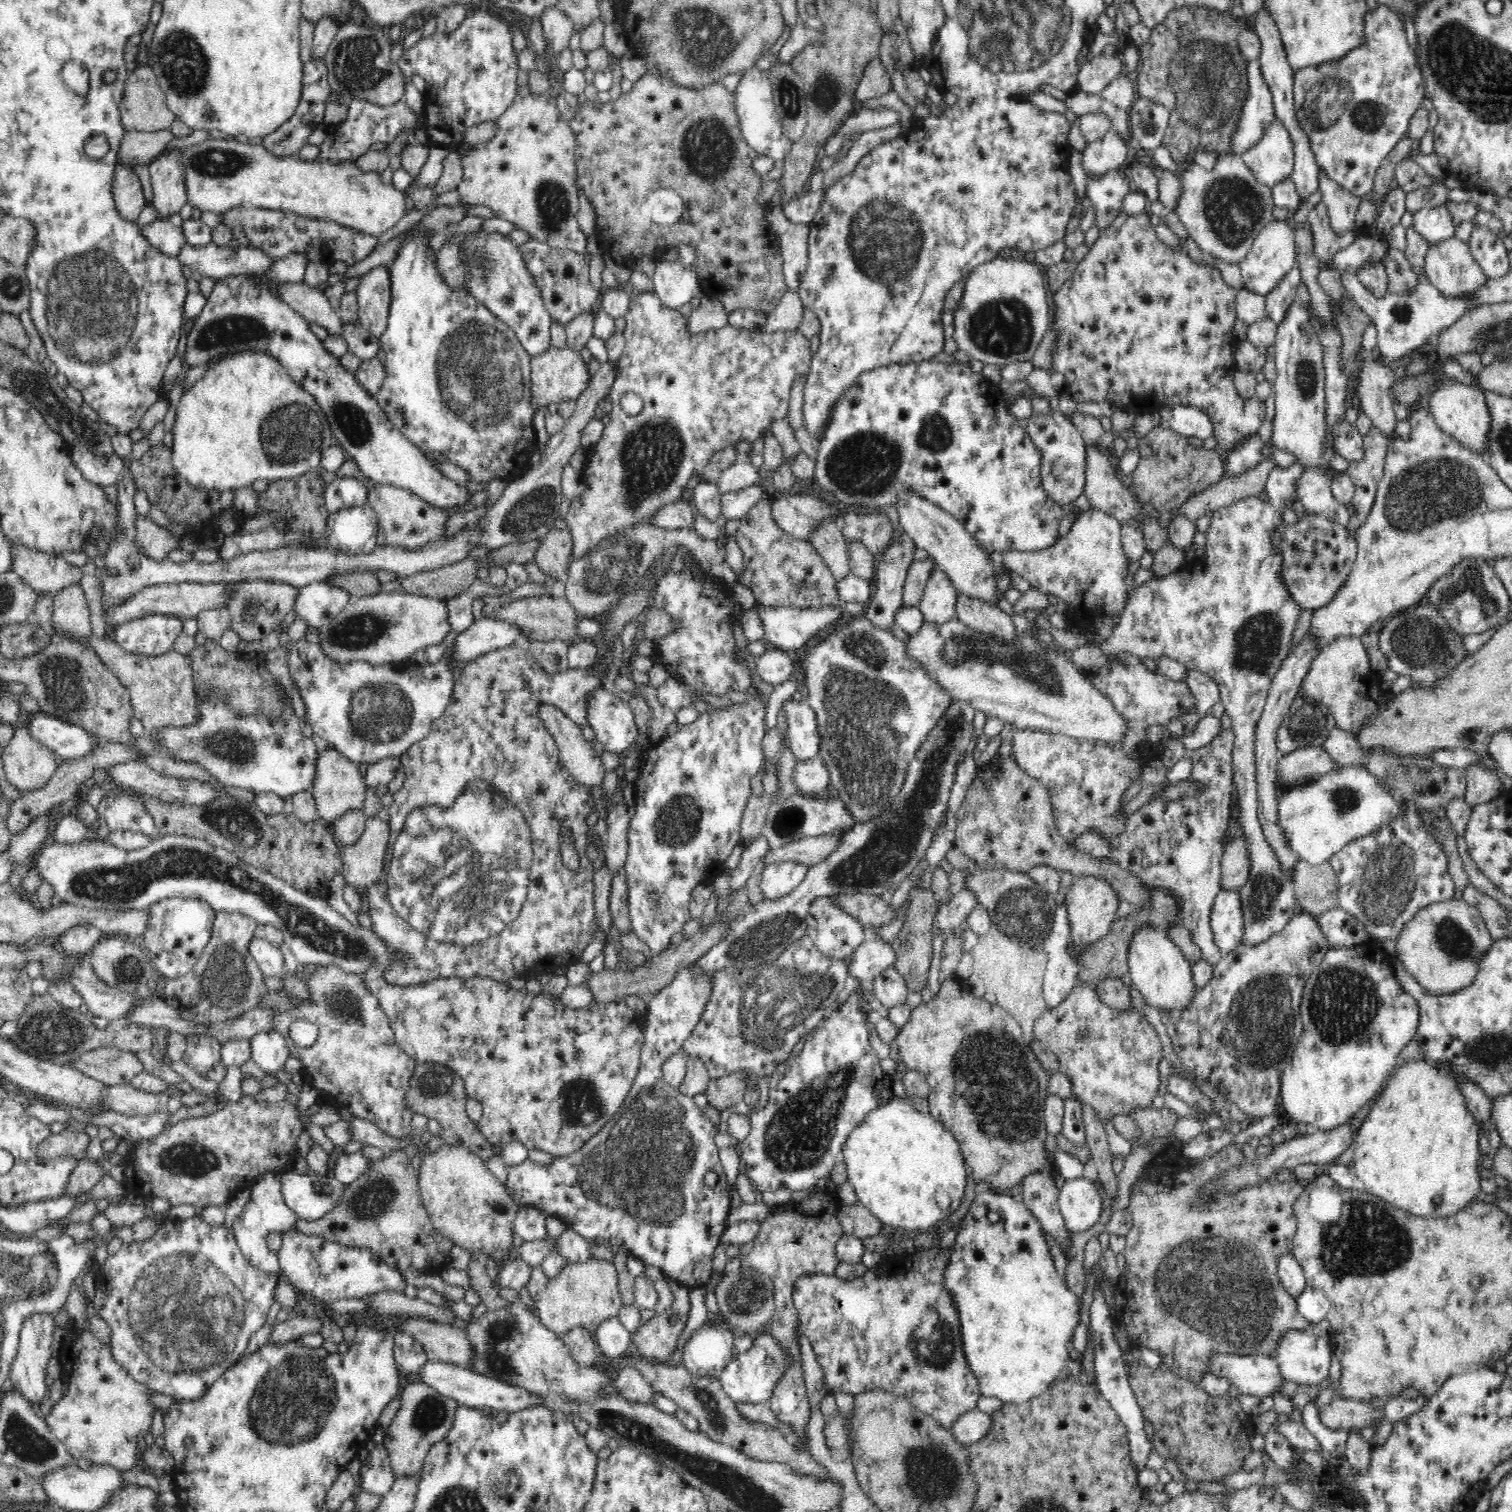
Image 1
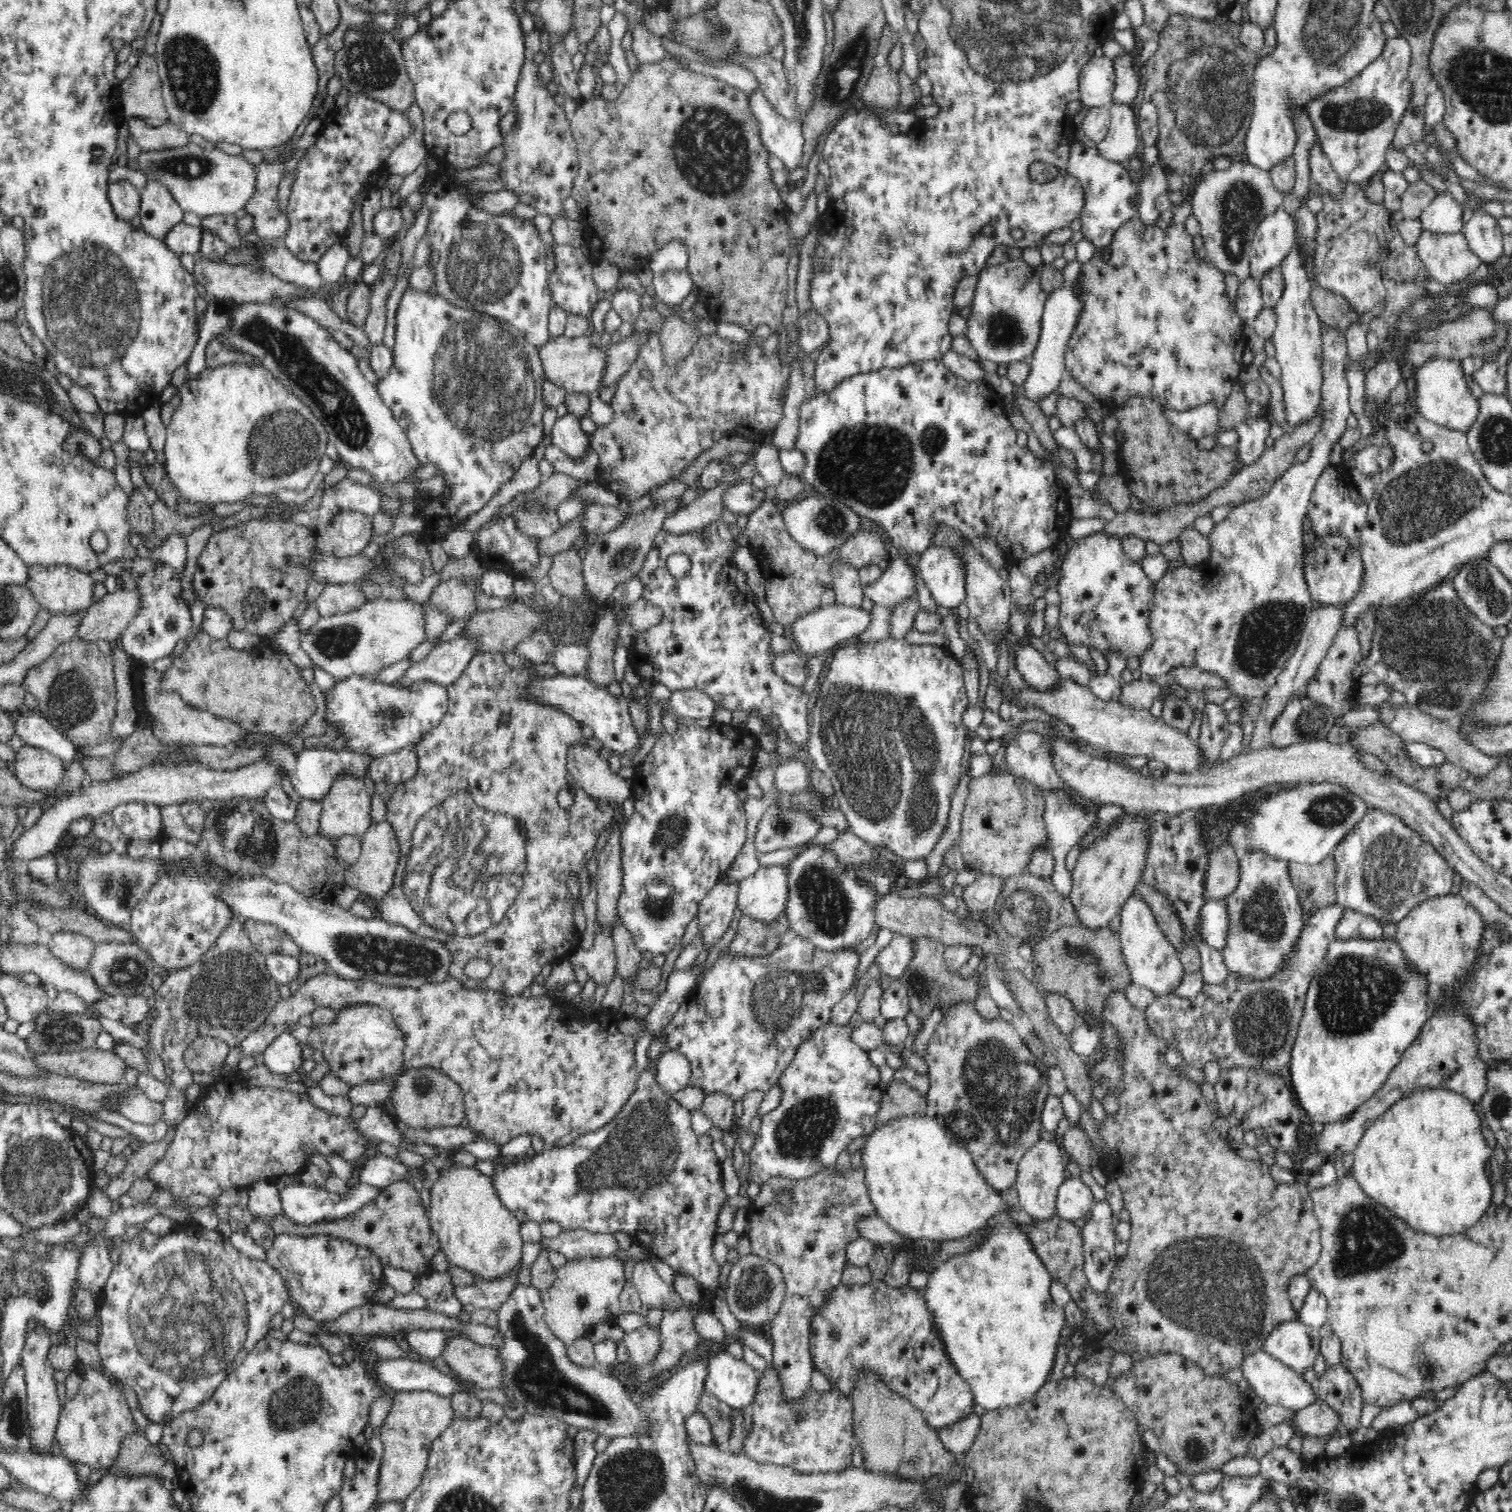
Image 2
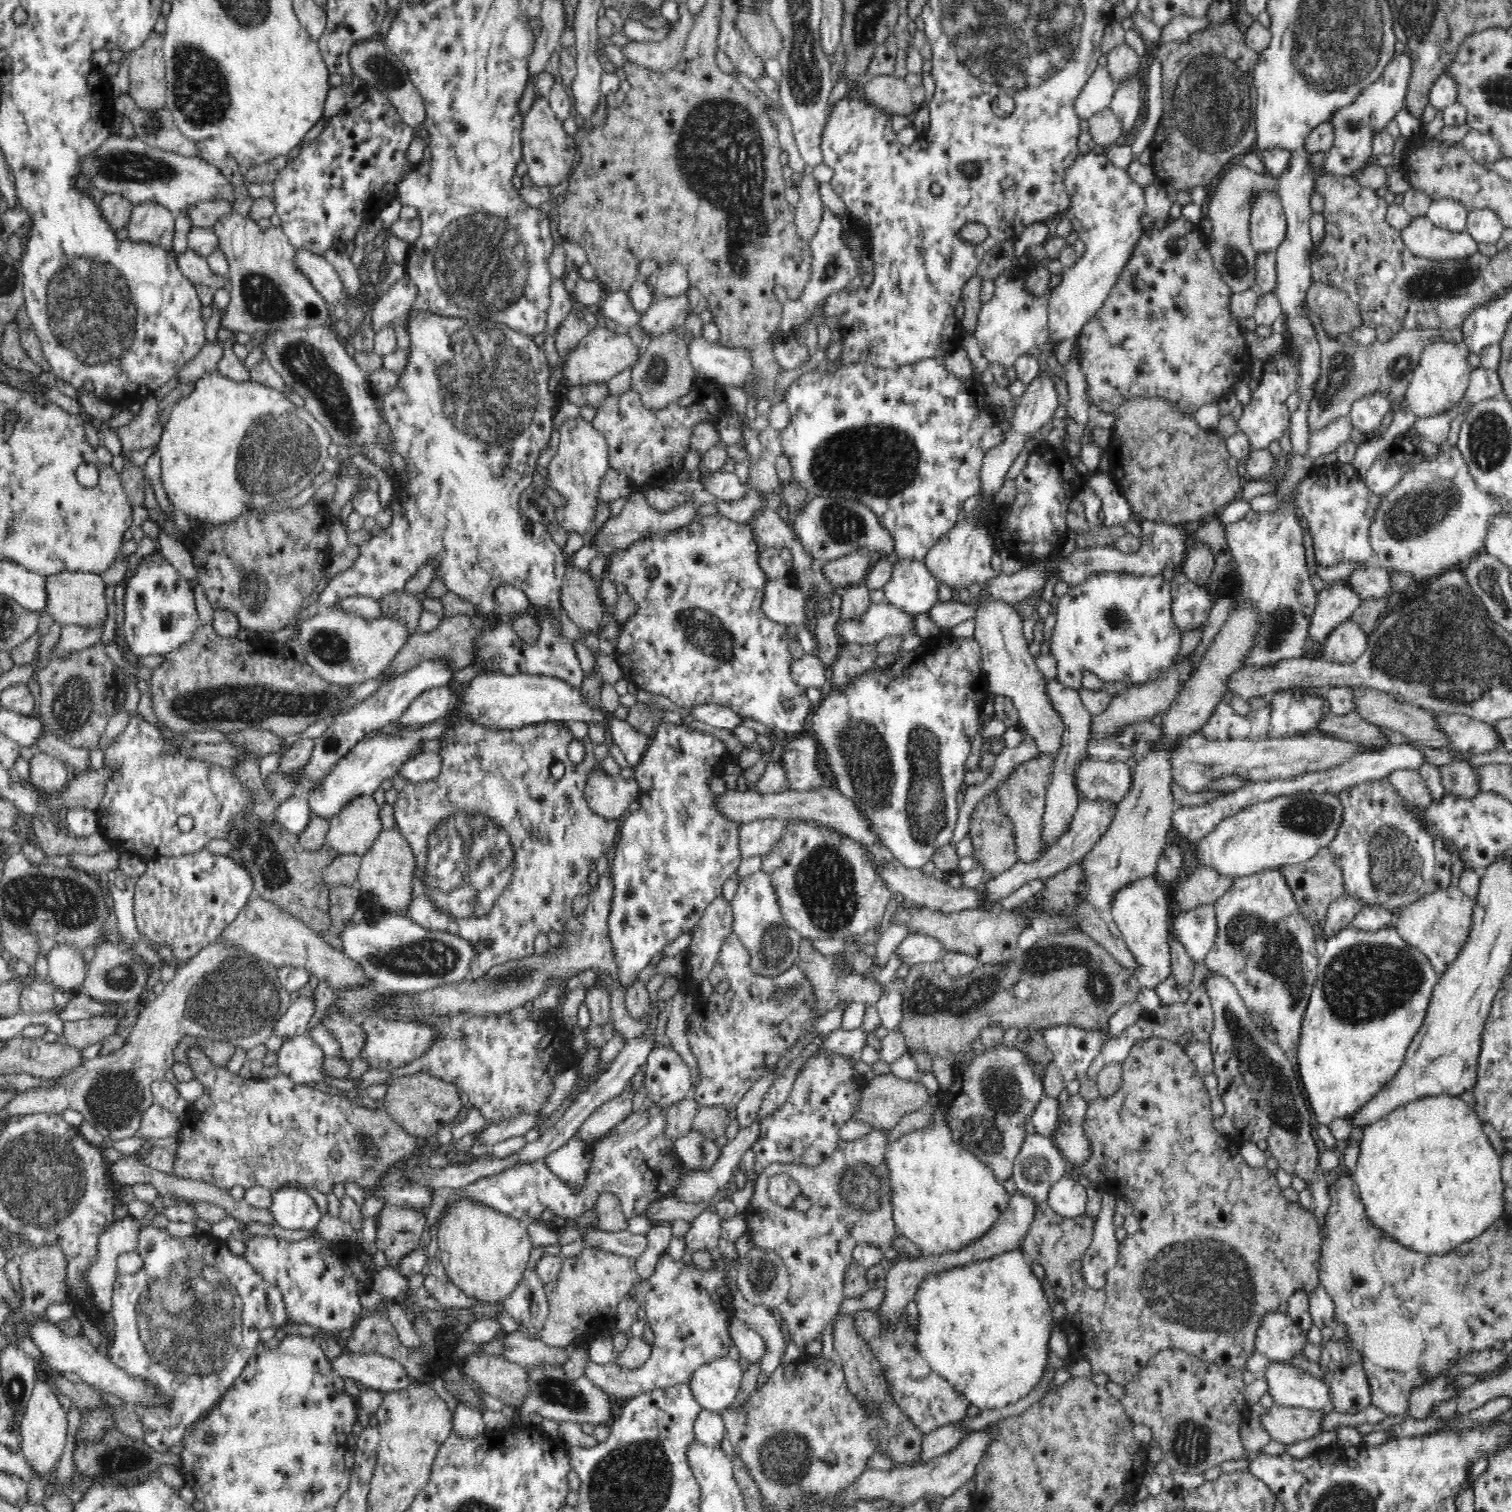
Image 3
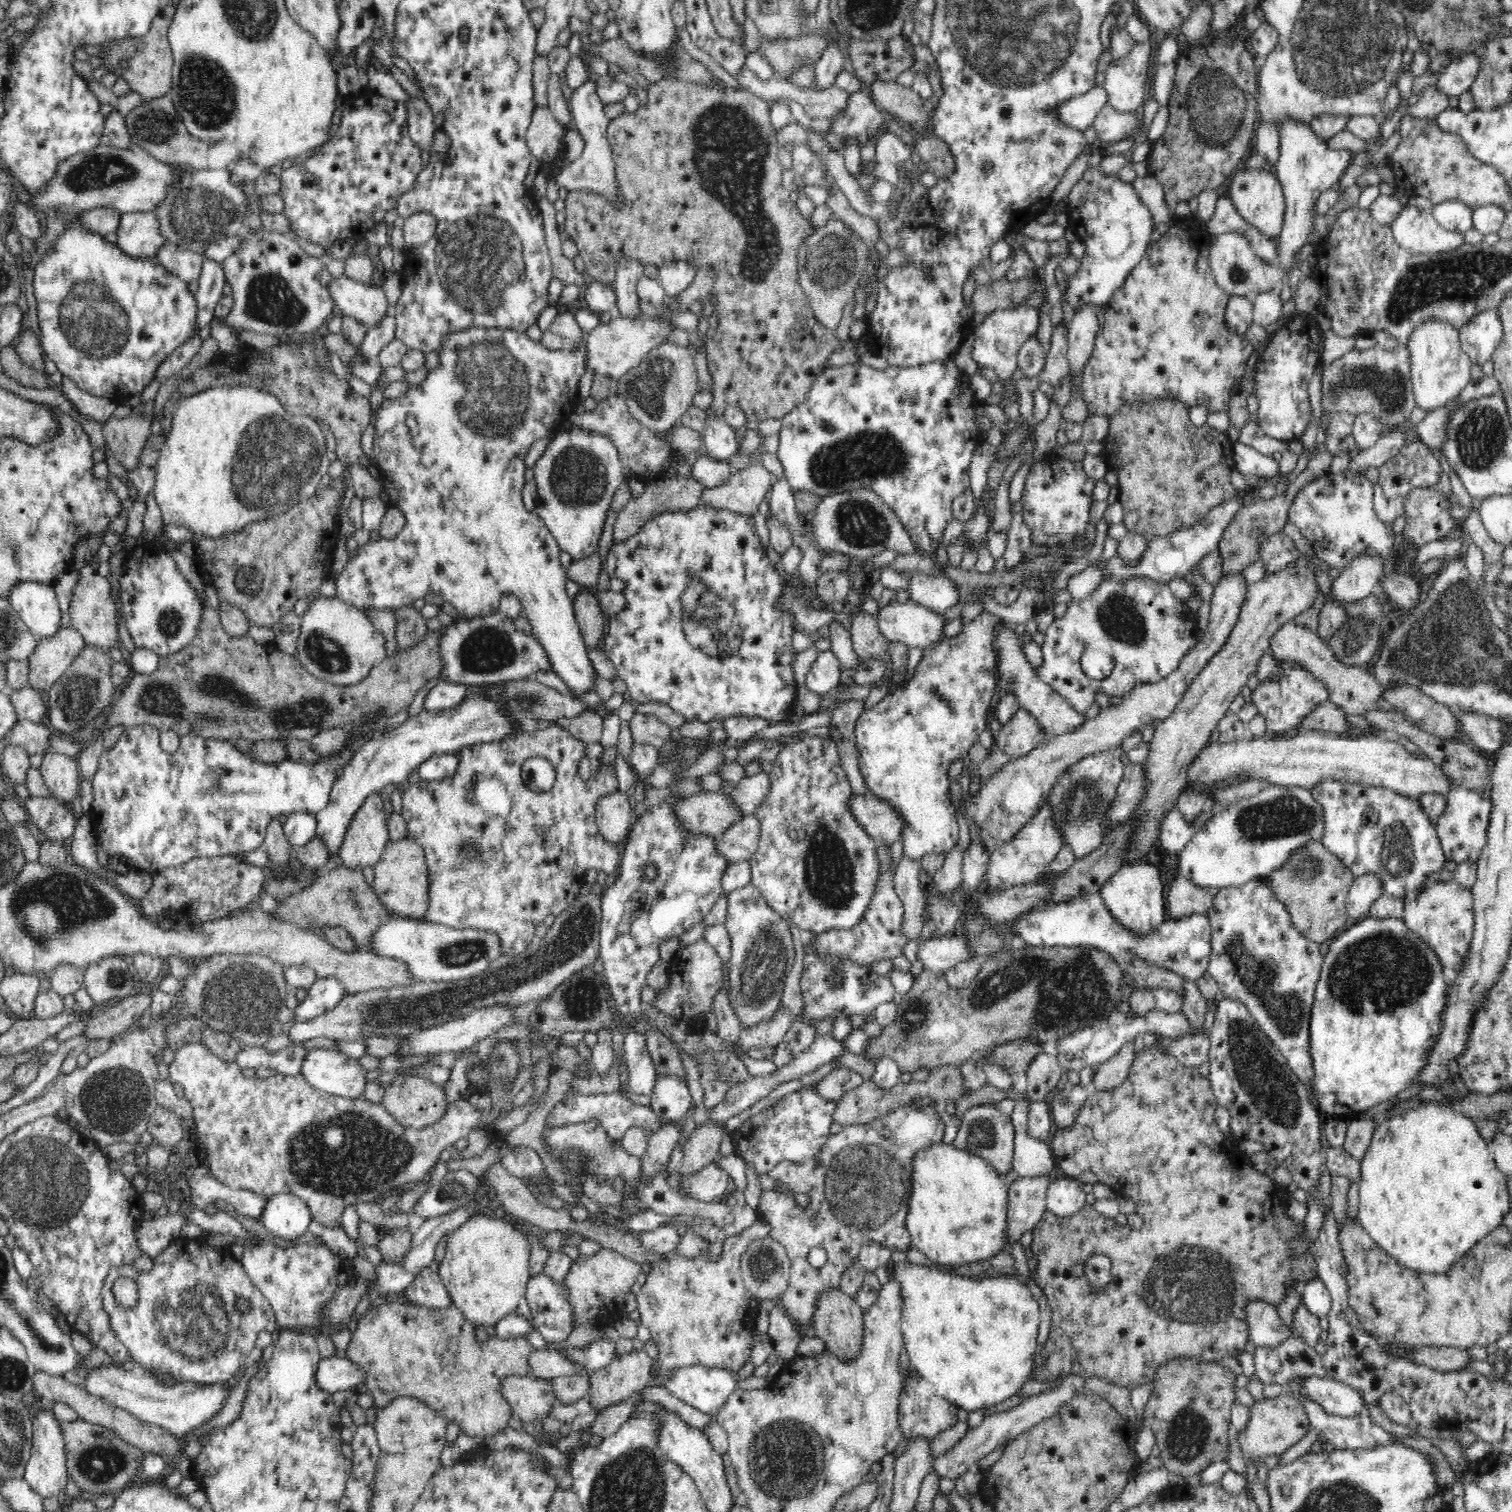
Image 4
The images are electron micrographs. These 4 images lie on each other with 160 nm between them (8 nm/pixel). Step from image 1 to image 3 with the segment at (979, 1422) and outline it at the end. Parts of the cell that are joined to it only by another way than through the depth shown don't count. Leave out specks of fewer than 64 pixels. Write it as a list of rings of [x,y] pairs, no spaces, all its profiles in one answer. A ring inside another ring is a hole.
[[[948,1424],[923,1436],[922,1453],[919,1454],[919,1464],[927,1463],[932,1458],[946,1454],[970,1432],[960,1424]]]

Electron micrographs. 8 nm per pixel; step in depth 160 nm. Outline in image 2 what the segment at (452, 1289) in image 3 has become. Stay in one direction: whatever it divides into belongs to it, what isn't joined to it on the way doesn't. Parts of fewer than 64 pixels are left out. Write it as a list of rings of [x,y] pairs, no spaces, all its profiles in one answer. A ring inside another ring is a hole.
[[[520,1262],[514,1268],[515,1270],[504,1279],[494,1281],[480,1279],[472,1286],[456,1286],[454,1294],[463,1305],[472,1304],[472,1306],[478,1308],[498,1310],[501,1304],[517,1288],[517,1275],[521,1264]]]

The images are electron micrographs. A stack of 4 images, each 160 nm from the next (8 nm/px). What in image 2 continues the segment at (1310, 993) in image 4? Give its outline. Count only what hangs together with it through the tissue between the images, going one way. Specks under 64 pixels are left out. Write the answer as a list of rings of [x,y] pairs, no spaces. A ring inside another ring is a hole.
[[[1250,850],[1249,852],[1240,853],[1239,857],[1239,883],[1236,890],[1224,898],[1227,903],[1227,911],[1229,914],[1228,921],[1228,942],[1226,942],[1226,948],[1221,950],[1222,958],[1229,971],[1235,971],[1235,974],[1242,974],[1243,978],[1258,978],[1266,979],[1270,975],[1276,974],[1280,970],[1281,963],[1288,958],[1288,954],[1292,954],[1293,947],[1297,946],[1297,940],[1300,939],[1301,930],[1304,928],[1304,918],[1302,917],[1303,909],[1299,903],[1299,894],[1292,884],[1289,875],[1289,863],[1279,858],[1270,858],[1269,854],[1266,854],[1262,850]]]

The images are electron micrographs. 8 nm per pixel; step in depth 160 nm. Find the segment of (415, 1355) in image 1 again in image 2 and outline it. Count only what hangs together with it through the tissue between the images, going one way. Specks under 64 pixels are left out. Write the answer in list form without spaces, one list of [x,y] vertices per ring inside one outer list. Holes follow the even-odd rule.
[[[412,1329],[405,1334],[405,1339],[411,1346],[411,1351],[424,1358],[436,1358],[444,1350],[445,1343],[452,1336],[461,1336],[458,1331],[440,1329]]]

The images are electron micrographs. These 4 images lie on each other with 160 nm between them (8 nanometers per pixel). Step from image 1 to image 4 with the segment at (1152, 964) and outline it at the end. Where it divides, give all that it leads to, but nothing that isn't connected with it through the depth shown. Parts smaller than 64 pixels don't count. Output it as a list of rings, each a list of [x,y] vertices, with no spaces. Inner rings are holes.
[[[1150,864],[1121,866],[1099,890],[1110,914],[1124,928],[1144,937],[1154,933],[1166,921],[1166,902],[1164,902],[1164,884],[1160,880],[1160,870]]]

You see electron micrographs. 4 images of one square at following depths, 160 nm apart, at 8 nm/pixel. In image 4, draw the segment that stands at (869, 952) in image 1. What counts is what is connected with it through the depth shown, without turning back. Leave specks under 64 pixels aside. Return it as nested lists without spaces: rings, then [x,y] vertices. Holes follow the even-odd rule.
[[[958,933],[942,935],[918,944],[917,956],[925,969],[935,973],[945,973],[960,962],[966,962],[975,956],[970,954],[967,941]]]

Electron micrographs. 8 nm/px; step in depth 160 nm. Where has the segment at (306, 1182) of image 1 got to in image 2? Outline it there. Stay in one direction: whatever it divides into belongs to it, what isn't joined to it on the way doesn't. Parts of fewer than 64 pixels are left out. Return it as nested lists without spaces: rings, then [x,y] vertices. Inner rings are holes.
[[[296,1181],[280,1190],[279,1195],[284,1208],[284,1215],[302,1227],[323,1221],[340,1220],[350,1214],[354,1214],[365,1205],[372,1203],[377,1198],[377,1195],[381,1194],[381,1190],[382,1188],[380,1187],[360,1183],[357,1186],[352,1186],[352,1188],[347,1188],[344,1194],[338,1194],[328,1191],[326,1188],[320,1189]]]

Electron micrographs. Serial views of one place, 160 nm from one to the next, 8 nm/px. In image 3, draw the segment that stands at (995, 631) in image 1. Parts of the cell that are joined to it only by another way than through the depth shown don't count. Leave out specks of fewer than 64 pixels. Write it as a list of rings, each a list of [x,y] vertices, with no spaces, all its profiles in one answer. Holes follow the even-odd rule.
[[[1053,678],[1052,681],[1046,680],[1046,682],[1047,696],[1051,706],[1062,718],[1065,725],[1062,749],[1059,750],[1058,756],[1055,757],[1052,768],[1053,779],[1047,788],[1045,812],[1042,815],[1041,837],[1045,842],[1045,848],[1050,848],[1069,829],[1068,826],[1071,825],[1071,819],[1079,806],[1079,794],[1077,793],[1076,781],[1073,780],[1073,775],[1076,774],[1076,764],[1087,756],[1086,746],[1088,746],[1091,738],[1092,714],[1084,707],[1079,692],[1074,691],[1064,683],[1056,681],[1056,678]]]

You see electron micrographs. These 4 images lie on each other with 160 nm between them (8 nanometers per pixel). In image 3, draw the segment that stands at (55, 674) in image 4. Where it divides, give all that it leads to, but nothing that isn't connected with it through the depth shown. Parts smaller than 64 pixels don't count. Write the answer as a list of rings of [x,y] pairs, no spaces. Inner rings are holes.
[[[76,624],[61,626],[60,638],[52,651],[52,658],[64,659],[67,654],[76,652],[76,650],[100,643],[103,630],[104,626],[98,626],[98,628],[88,628]]]

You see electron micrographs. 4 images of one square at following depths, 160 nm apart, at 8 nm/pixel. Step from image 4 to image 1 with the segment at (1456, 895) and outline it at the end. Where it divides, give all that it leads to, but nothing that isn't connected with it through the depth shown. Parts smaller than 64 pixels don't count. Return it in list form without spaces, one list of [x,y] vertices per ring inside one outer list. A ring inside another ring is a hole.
[[[1452,898],[1420,909],[1400,931],[1393,957],[1404,965],[1405,972],[1410,973],[1425,992],[1442,997],[1472,984],[1479,972],[1479,962],[1493,942],[1480,911],[1463,898]]]

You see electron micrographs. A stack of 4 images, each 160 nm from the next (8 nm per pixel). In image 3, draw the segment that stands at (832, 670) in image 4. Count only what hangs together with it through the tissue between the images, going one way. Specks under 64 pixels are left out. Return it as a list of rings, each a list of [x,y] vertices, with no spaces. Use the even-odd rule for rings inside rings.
[[[815,653],[805,654],[792,664],[791,678],[804,690],[821,689],[828,681],[829,669],[824,668]]]

